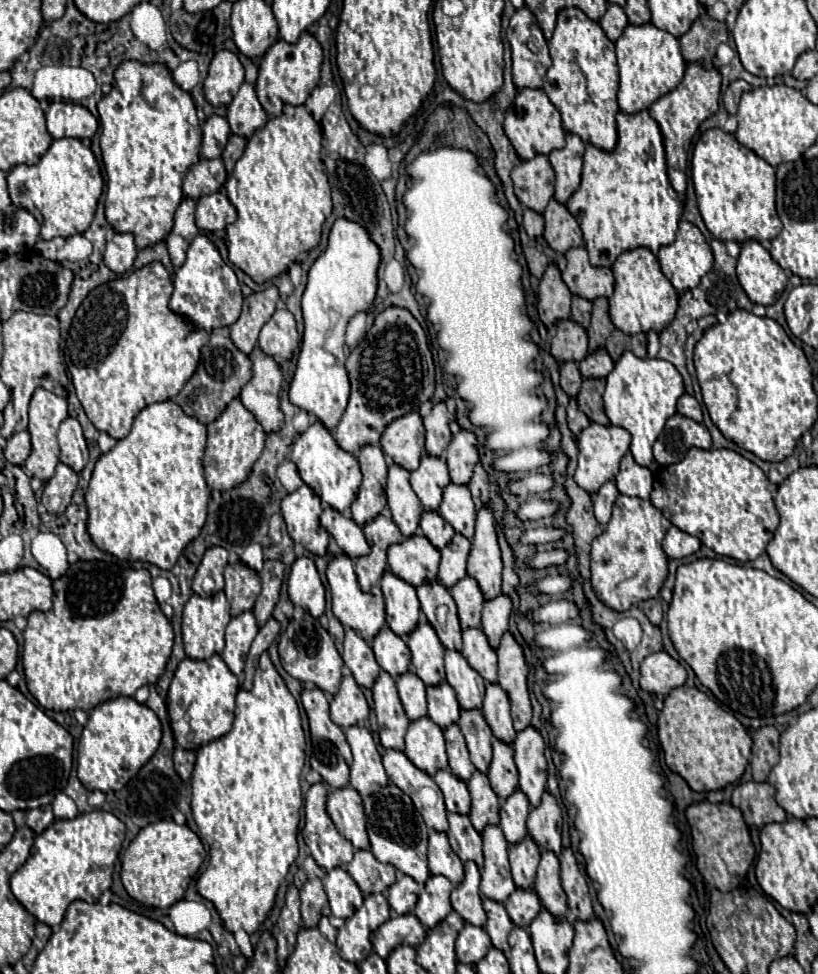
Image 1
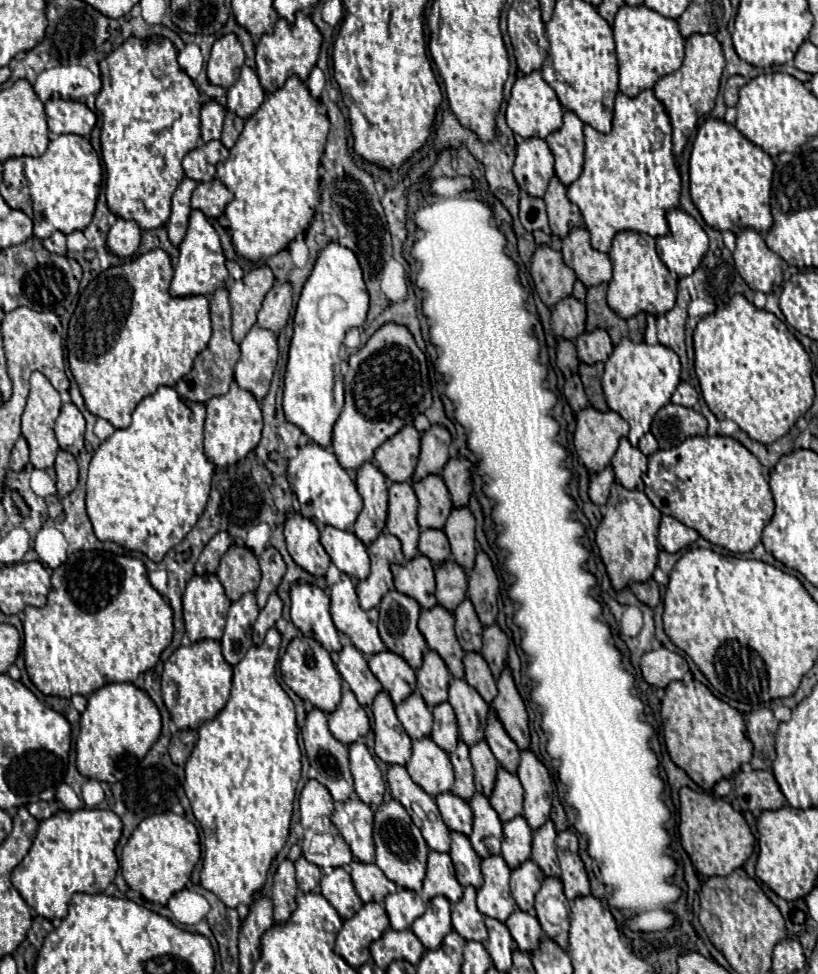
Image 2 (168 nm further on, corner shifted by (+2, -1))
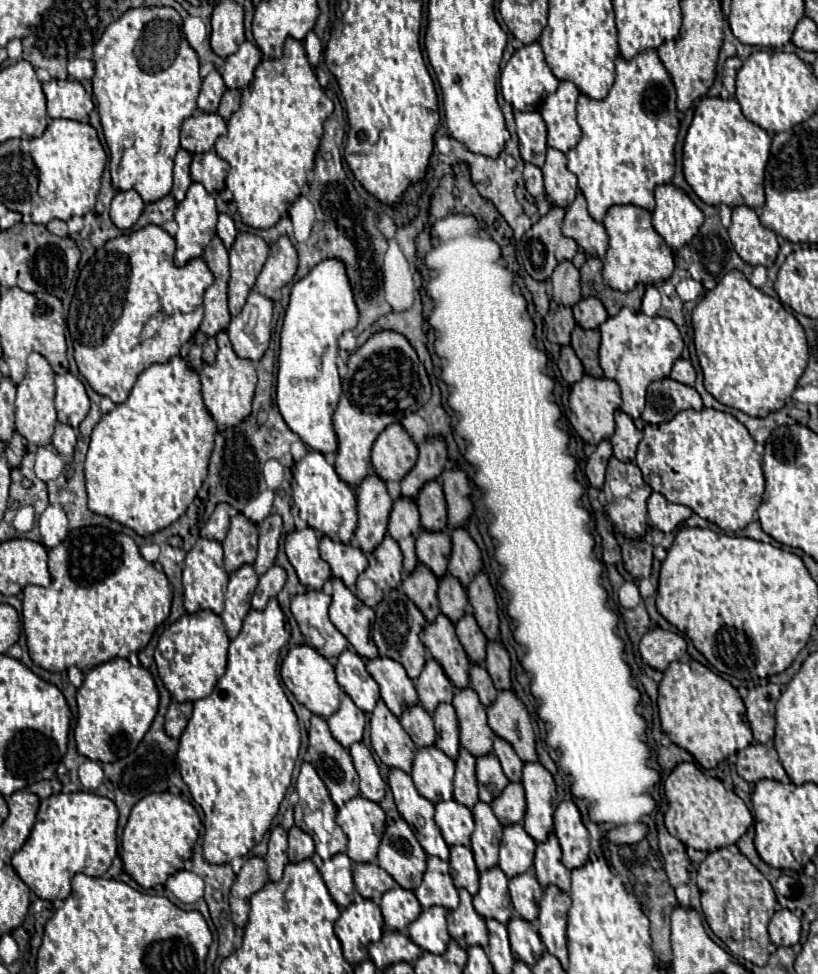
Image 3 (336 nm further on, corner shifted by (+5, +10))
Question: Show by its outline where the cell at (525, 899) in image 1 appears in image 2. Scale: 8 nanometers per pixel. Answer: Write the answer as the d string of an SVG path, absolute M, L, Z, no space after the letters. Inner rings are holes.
M516 909L508 921L506 921L506 927L510 929L512 933L512 939L516 941L518 949L522 953L532 953L534 949L538 949L544 933L542 933L542 927L538 923L536 917L532 917L530 913L524 913L520 909Z

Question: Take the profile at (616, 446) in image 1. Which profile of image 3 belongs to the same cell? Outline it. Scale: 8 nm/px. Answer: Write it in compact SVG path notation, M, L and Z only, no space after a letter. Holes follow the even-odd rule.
M583 376L577 384L573 384L571 388L571 396L569 396L569 408L571 408L571 426L577 430L577 434L581 436L581 440L585 444L597 446L601 440L609 440L615 432L615 410L621 408L621 392L619 386L613 380L607 378L591 378L591 376Z

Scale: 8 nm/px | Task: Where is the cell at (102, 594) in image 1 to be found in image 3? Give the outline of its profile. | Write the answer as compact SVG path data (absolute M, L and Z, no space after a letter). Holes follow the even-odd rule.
M85 526L85 528L75 528L75 530L69 530L67 538L49 550L49 574L51 574L51 584L47 588L41 588L41 586L25 586L22 592L22 622L25 636L27 636L27 650L29 650L29 656L33 660L33 664L41 666L43 670L49 670L49 672L65 672L67 668L71 666L77 666L81 668L81 672L87 672L103 662L109 662L113 658L129 658L129 654L137 654L141 652L153 632L157 630L157 626L161 626L167 616L169 616L169 608L171 608L171 586L169 586L169 580L167 576L157 570L153 564L149 564L141 552L139 552L139 546L135 544L135 540L127 534L121 534L121 532L113 532L105 526Z

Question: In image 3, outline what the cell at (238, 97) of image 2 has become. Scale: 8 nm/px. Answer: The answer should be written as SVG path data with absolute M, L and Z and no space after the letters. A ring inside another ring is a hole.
M245 40L239 46L239 50L225 60L225 66L221 70L225 86L237 88L237 90L247 88L253 82L255 68L261 64L261 60L263 60L263 56L261 56L259 48Z

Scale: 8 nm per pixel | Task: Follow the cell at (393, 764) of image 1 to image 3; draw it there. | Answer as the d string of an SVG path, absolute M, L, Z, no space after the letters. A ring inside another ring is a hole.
M391 768L389 786L395 796L395 804L399 814L407 820L411 830L417 834L423 850L431 856L439 856L441 860L449 860L449 846L437 828L433 814L435 806L425 796L421 796L411 780L411 776L399 768Z

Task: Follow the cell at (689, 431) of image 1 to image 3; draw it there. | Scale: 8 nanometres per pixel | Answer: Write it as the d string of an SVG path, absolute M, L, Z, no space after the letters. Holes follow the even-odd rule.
M665 378L661 382L653 382L647 390L647 406L643 410L643 420L649 424L663 424L673 420L677 412L683 410L703 410L701 396L695 388Z

